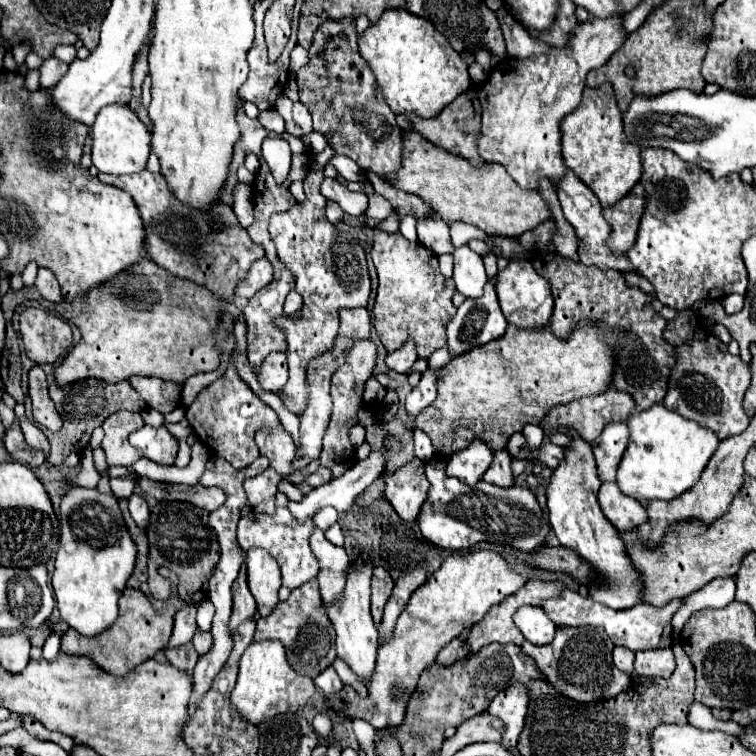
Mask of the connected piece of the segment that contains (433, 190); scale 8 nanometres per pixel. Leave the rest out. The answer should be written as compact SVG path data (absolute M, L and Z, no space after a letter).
M403 132L401 168L395 174L385 174L383 178L397 190L419 196L447 224L467 222L489 236L517 238L517 234L527 232L549 218L549 206L541 194L523 190L503 170L503 166L483 164L481 168L473 168L467 160L447 154L443 148L427 142L415 132Z

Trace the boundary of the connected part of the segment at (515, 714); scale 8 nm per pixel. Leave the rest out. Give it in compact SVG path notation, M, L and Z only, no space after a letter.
M511 684L507 690L499 692L491 706L489 706L489 714L501 718L507 726L501 744L505 748L513 748L517 744L517 738L523 730L525 724L525 716L527 716L527 704L529 704L529 694L527 694L527 686L525 684Z

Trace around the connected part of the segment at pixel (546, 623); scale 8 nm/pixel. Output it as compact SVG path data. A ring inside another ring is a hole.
M523 606L513 616L515 626L531 644L549 644L555 634L555 624L543 612L541 606Z

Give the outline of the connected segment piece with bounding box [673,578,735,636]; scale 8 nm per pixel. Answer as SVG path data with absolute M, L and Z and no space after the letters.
M715 578L713 582L705 584L701 590L687 596L683 608L673 616L675 636L681 632L683 624L687 622L687 616L691 616L695 610L721 608L721 606L727 606L727 602L731 600L735 600L735 580L733 578Z

